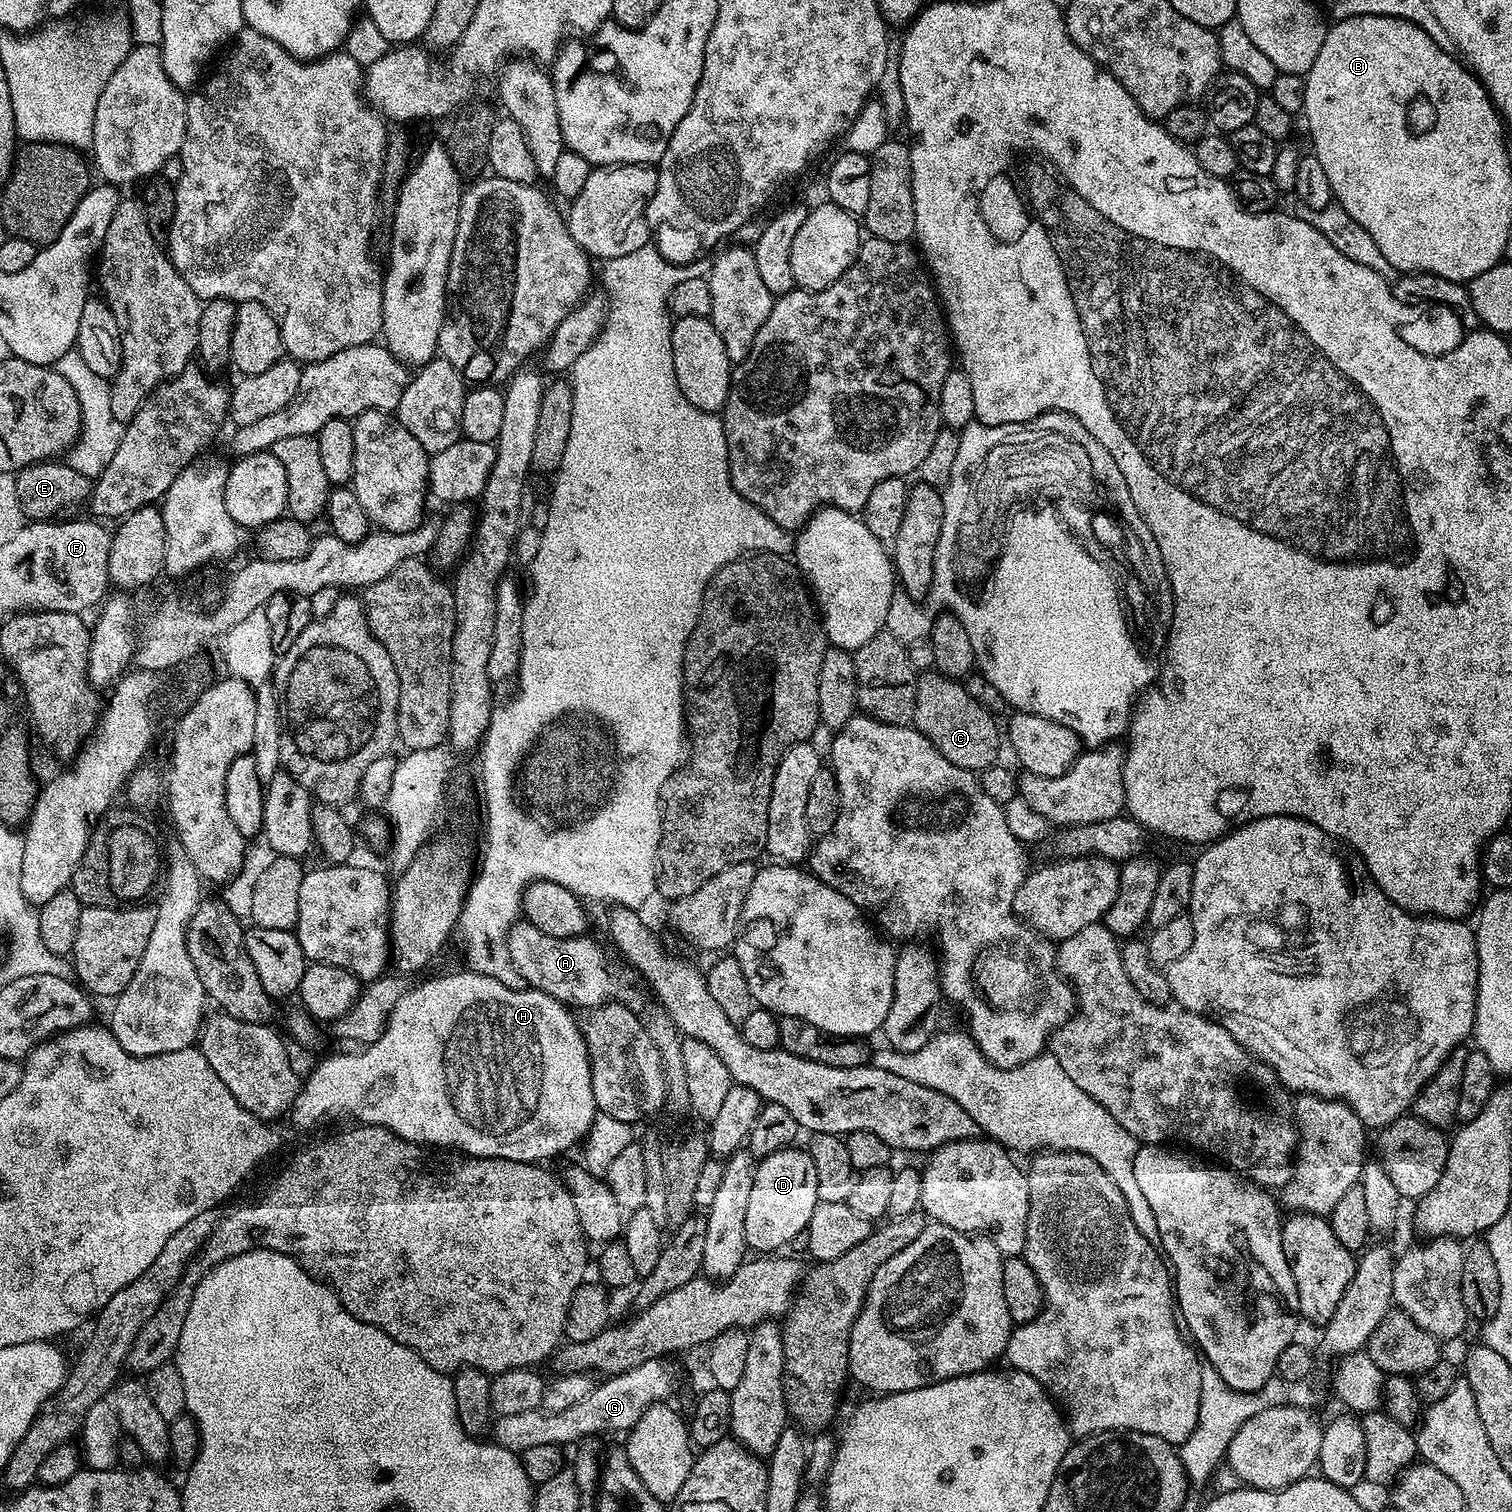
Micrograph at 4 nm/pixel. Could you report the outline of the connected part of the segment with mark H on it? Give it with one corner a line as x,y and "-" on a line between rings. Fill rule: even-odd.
475,970
464,971
468,972
448,972
445,976
432,976
421,984
413,983
402,1002
398,1002
398,1006
394,1006
394,1010
388,1015
382,1034
374,1043
352,1050
356,1052
328,1056
308,1077
305,1075
301,1090
290,1109
293,1122
300,1128
312,1128
315,1124
326,1123
327,1120
352,1120
348,1122
370,1128
384,1128
398,1138
409,1140
411,1144
431,1146
436,1150
455,1150
466,1156
502,1158
527,1164
548,1162
551,1156
556,1156
575,1144
577,1147
587,1136
598,1115
590,1082
590,1058
577,1017
568,1013
571,1012
569,1005
536,988
511,988
492,976
478,974

